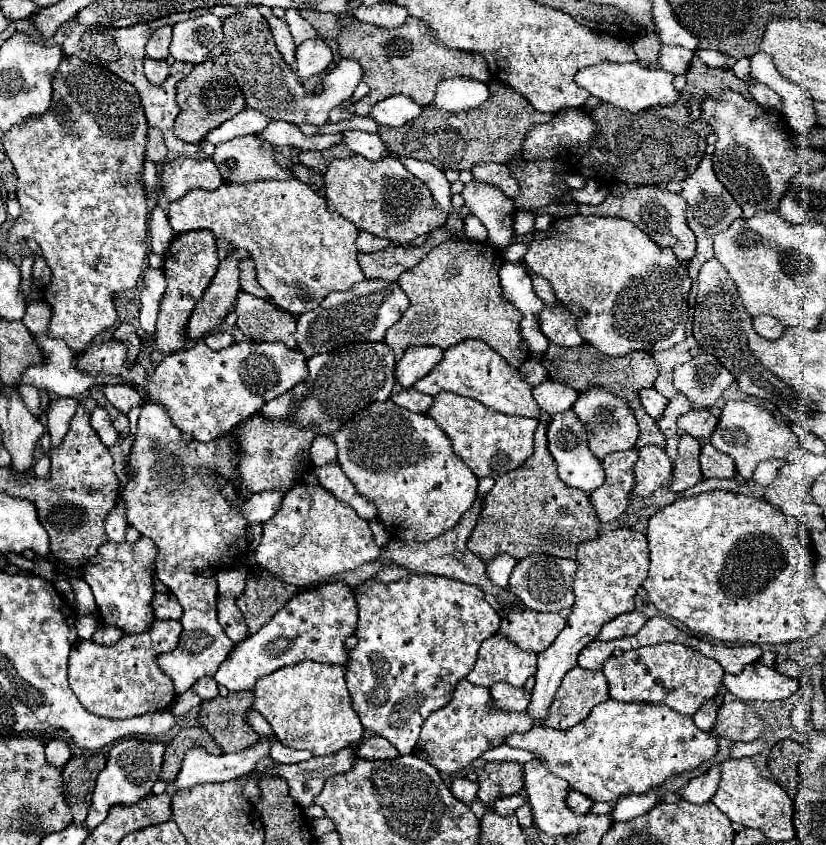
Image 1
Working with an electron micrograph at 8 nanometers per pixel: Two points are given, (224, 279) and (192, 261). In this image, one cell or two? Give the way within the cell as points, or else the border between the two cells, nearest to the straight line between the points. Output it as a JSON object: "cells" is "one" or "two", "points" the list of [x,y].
{"cells":"two","points":[[189,342],[185,337],[187,321],[191,318],[191,313],[199,299],[203,296],[203,293],[209,288],[215,273],[217,273],[220,261]]}

